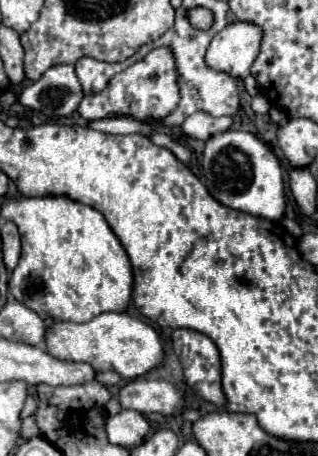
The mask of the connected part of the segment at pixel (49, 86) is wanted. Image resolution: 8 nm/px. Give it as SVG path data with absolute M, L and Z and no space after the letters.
M73 65L51 67L39 81L27 85L19 95L21 105L41 111L47 117L71 115L81 99L83 89Z

